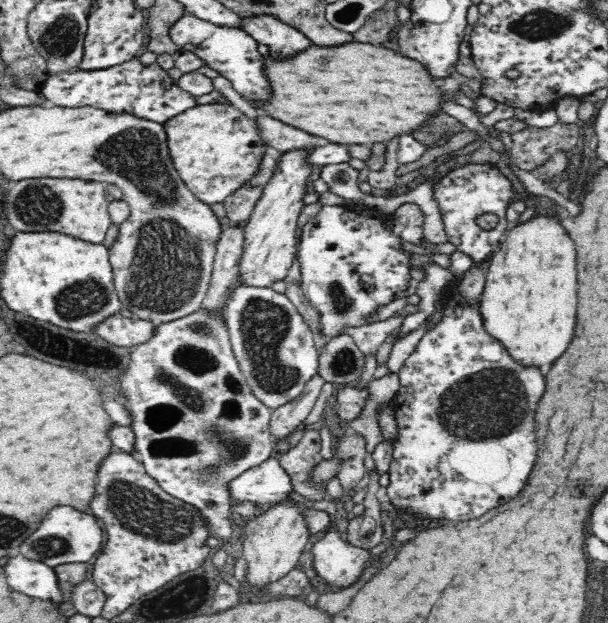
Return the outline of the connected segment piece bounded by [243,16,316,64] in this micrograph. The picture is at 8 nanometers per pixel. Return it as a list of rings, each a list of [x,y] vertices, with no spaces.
[[[272,16],[244,19],[243,30],[253,36],[258,44],[268,46],[267,59],[274,60],[275,64],[285,64],[297,54],[316,47],[299,29],[287,26]]]

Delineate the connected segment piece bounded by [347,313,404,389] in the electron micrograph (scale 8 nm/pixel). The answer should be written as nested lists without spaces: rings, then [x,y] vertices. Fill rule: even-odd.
[[[394,313],[392,316],[383,321],[363,326],[360,328],[350,328],[348,334],[360,347],[360,350],[366,354],[366,368],[364,368],[364,376],[362,380],[356,383],[357,389],[364,389],[370,380],[374,380],[374,372],[376,370],[377,360],[376,354],[382,348],[382,344],[386,342],[386,338],[396,330],[404,320],[402,314]]]

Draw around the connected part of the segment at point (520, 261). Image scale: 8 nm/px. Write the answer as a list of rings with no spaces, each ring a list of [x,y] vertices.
[[[541,212],[535,216],[535,218],[527,221],[526,224],[506,232],[498,252],[494,254],[490,261],[481,298],[478,300],[478,313],[480,313],[480,317],[482,317],[482,328],[484,331],[494,338],[494,340],[498,341],[499,344],[502,345],[502,348],[506,349],[507,356],[510,356],[512,362],[518,365],[518,368],[536,369],[541,372],[542,370],[546,370],[546,368],[550,368],[550,366],[568,350],[568,346],[574,338],[576,328],[575,252],[574,242],[570,240],[569,235],[566,235],[564,230],[565,228],[560,222],[551,217],[550,212]]]

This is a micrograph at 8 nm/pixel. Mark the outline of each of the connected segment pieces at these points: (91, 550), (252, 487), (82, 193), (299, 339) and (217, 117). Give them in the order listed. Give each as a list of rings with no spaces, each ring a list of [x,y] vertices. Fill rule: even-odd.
[[[56,506],[42,520],[40,528],[20,546],[20,552],[29,560],[40,560],[50,567],[60,564],[91,562],[104,546],[104,528],[90,511],[76,510],[74,506]]]
[[[274,458],[243,472],[233,480],[232,487],[234,499],[256,504],[290,504],[292,494],[298,493],[286,468]]]
[[[36,178],[19,180],[9,194],[9,220],[18,233],[50,232],[69,234],[100,244],[114,226],[106,198],[106,185],[75,178]]]
[[[242,283],[227,294],[225,320],[231,347],[253,393],[270,410],[294,400],[319,374],[320,349],[297,306],[271,286]]]
[[[226,103],[198,105],[165,122],[168,146],[175,169],[192,194],[204,204],[220,204],[249,184],[260,173],[269,144],[260,136],[256,123],[248,115]]]

